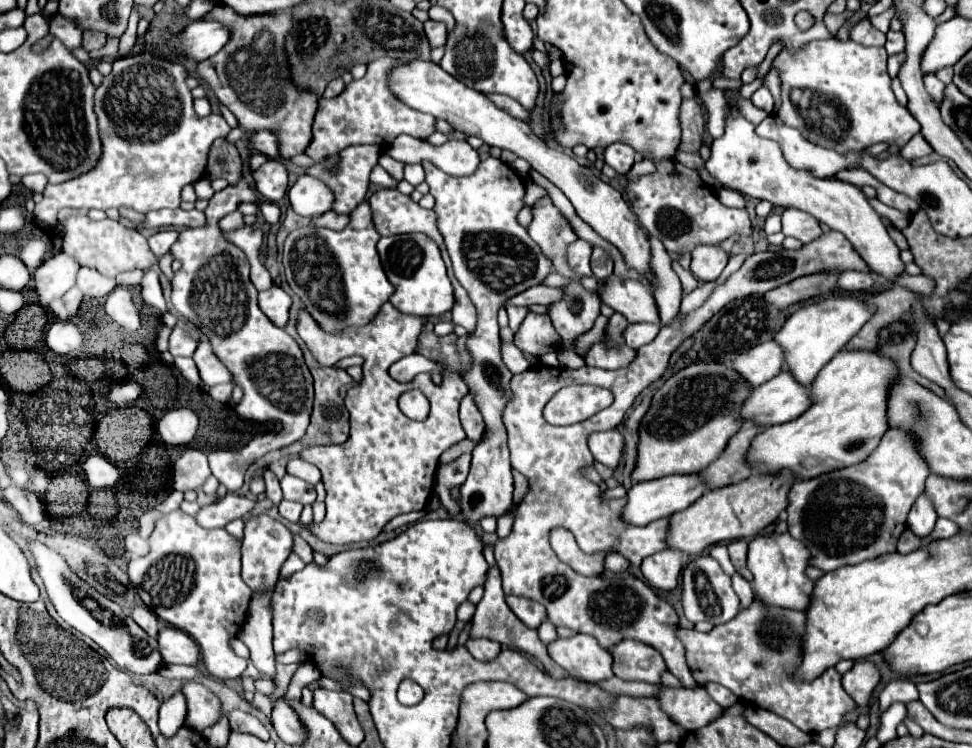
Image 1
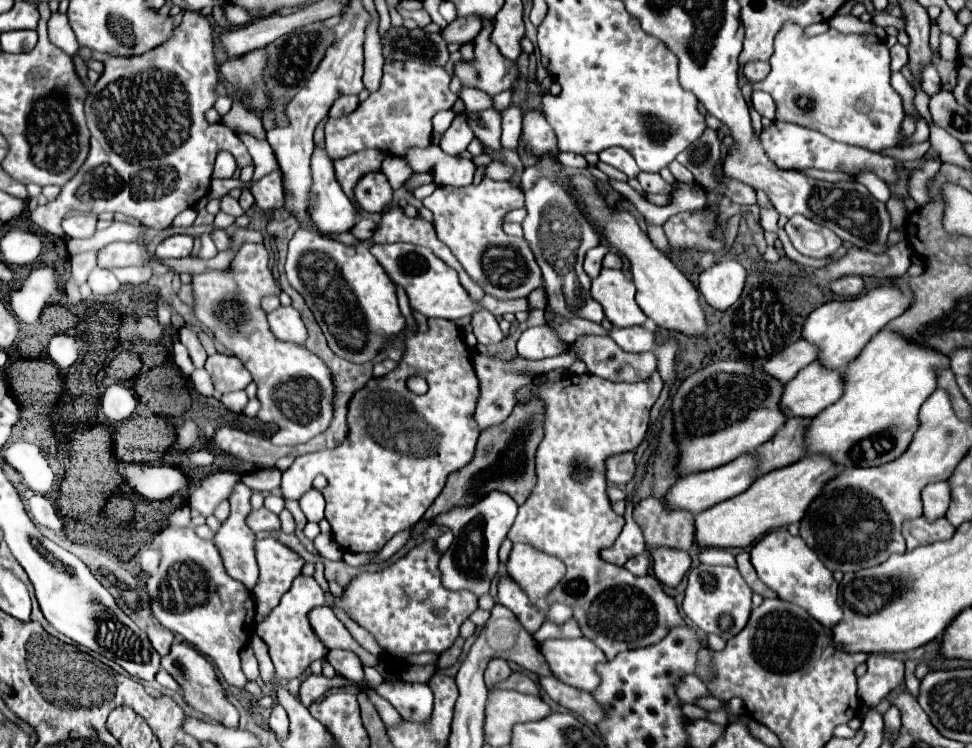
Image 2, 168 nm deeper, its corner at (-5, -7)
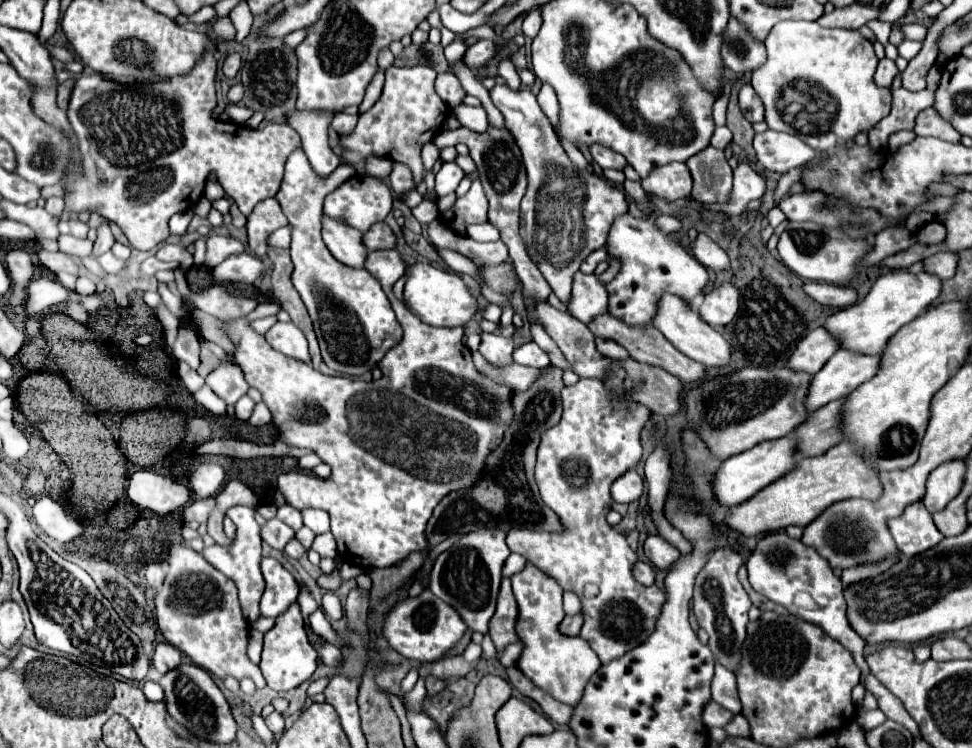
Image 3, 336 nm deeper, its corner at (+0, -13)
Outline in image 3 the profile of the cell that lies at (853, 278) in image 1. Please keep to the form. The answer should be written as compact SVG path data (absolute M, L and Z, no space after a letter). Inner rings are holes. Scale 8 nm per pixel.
M805 282L803 290L823 306L845 308L857 302L857 290L853 286L841 284L827 284L827 282Z

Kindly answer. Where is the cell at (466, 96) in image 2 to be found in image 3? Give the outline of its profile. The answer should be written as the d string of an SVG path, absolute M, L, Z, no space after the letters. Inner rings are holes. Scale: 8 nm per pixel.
M451 72L437 76L437 94L441 94L443 102L451 104L451 108L463 104L463 98L465 98L465 90L463 90L461 82Z

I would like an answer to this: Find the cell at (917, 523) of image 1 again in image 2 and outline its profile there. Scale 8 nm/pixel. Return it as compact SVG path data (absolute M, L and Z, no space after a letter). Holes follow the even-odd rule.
M948 480L928 484L922 490L922 502L924 502L924 516L928 520L936 520L946 514L950 504L950 484Z

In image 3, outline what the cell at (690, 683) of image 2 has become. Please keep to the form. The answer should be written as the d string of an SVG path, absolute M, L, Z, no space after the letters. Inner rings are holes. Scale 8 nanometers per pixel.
M711 700L711 702L705 704L705 708L701 712L701 718L703 718L703 722L707 726L719 726L719 728L723 728L725 724L731 722L733 714L729 714L729 710L725 710L723 706L719 706L717 702Z

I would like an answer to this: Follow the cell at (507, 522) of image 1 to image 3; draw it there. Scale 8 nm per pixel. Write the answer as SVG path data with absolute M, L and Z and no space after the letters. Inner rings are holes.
M527 562L521 572L511 576L511 584L513 584L513 594L517 598L517 604L519 604L517 634L521 642L525 644L523 654L517 662L519 670L527 678L531 678L537 686L547 690L559 702L575 706L583 696L585 684L597 672L601 662L583 638L579 636L569 638L557 632L557 624L565 616L563 606L561 606L563 588L553 576L545 574L531 562Z

